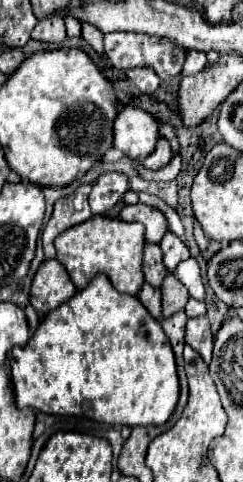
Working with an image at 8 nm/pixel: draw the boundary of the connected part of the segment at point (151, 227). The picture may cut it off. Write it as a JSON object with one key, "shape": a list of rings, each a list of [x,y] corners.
{"shape":[[[145,204],[125,206],[119,212],[119,220],[141,222],[145,226],[145,242],[155,242],[157,244],[163,238],[163,234],[167,232],[165,216],[153,206],[145,206]]]}

